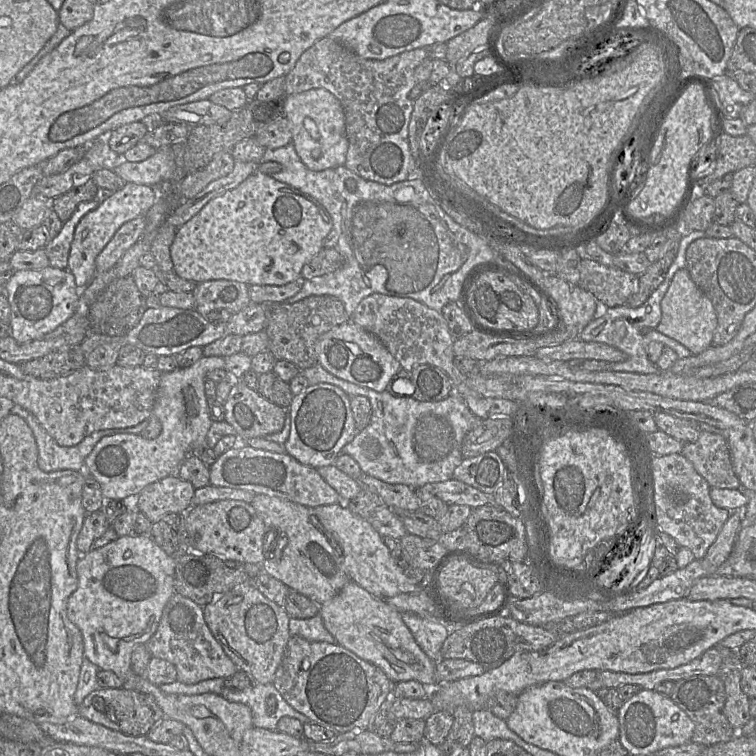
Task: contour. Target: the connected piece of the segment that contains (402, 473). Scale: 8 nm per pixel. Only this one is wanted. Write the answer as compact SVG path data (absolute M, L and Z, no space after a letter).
M316 364L310 368L304 369L300 373L302 373L302 375L306 377L310 385L315 385L319 383L333 384L339 387L340 389L342 389L348 396L364 396L370 401L371 408L372 408L372 415L371 415L371 419L368 426L366 426L363 430L357 432L353 440L347 443L343 447L342 453L351 456L358 463L363 473L368 474L386 483L404 484L413 489L417 489L421 486L424 486L425 484L444 482L444 481L453 479L453 473L455 468L464 459L462 456L462 442L464 437L471 429L473 429L478 424L479 420L483 420L483 419L477 418L468 408L464 400L460 396L458 396L455 392L440 401L418 401L413 399L412 397L394 396L386 390L383 392L377 392L369 388L358 386L356 384L353 384L351 382L345 381L343 379L340 379L334 376L333 374L325 370L320 364Z

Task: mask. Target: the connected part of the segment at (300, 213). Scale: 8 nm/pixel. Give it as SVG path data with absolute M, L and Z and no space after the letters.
M255 171L236 188L210 200L193 218L177 228L170 247L173 271L195 283L225 279L247 285L282 286L301 276L303 266L323 248L323 241L332 229L332 218L314 197Z

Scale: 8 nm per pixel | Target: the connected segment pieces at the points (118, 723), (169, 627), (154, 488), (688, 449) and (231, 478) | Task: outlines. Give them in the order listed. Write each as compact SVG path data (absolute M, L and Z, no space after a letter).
M125 686L99 688L92 691L78 705L78 715L91 722L132 736L147 735L151 728L165 718L162 709L151 695Z
M178 593L167 602L156 632L145 644L152 657L161 658L175 666L177 681L182 683L196 684L206 679L226 679L238 671L210 631L204 619L203 606Z
M171 474L146 486L133 499L137 510L152 522L170 513L185 514L193 506L194 486L177 474Z
M702 431L697 441L684 443L682 454L710 487L740 489L741 484L733 470L725 432L718 434Z
M244 442L222 453L210 466L209 483L276 496L310 509L342 502L339 494L320 476L316 468L301 464L287 453L256 449Z

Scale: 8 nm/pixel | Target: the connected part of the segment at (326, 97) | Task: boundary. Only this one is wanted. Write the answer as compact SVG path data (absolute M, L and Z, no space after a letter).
M324 88L311 89L299 94L285 95L283 102L283 117L285 117L292 133L292 144L304 165L312 171L323 171L344 166L348 150L348 139L345 127L345 114L340 101Z

